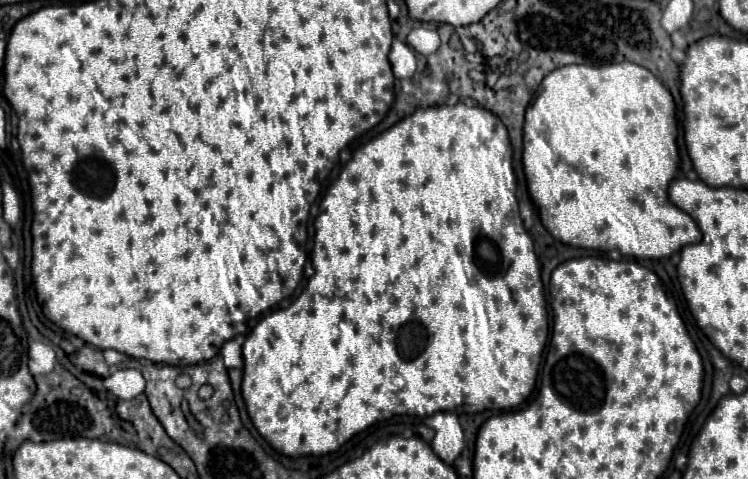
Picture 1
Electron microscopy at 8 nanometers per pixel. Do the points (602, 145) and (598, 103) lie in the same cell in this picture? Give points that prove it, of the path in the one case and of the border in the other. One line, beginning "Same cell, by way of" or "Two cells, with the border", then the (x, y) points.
Same cell, by way of (603, 139)

